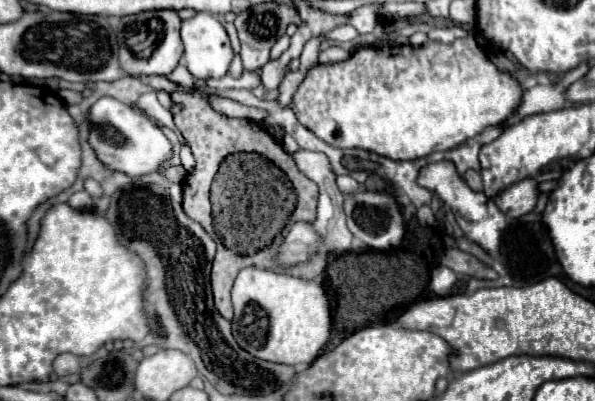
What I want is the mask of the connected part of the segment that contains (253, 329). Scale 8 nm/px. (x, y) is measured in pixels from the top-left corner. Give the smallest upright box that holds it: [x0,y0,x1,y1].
[232,268,332,366]

